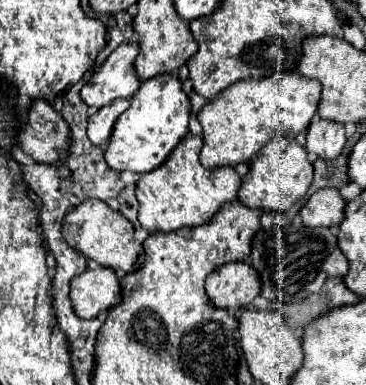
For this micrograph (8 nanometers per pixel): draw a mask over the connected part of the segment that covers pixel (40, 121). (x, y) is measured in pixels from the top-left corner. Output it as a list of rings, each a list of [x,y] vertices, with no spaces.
[[[36,100],[28,122],[18,134],[18,146],[40,164],[66,160],[70,150],[70,128],[60,112],[46,100]]]

